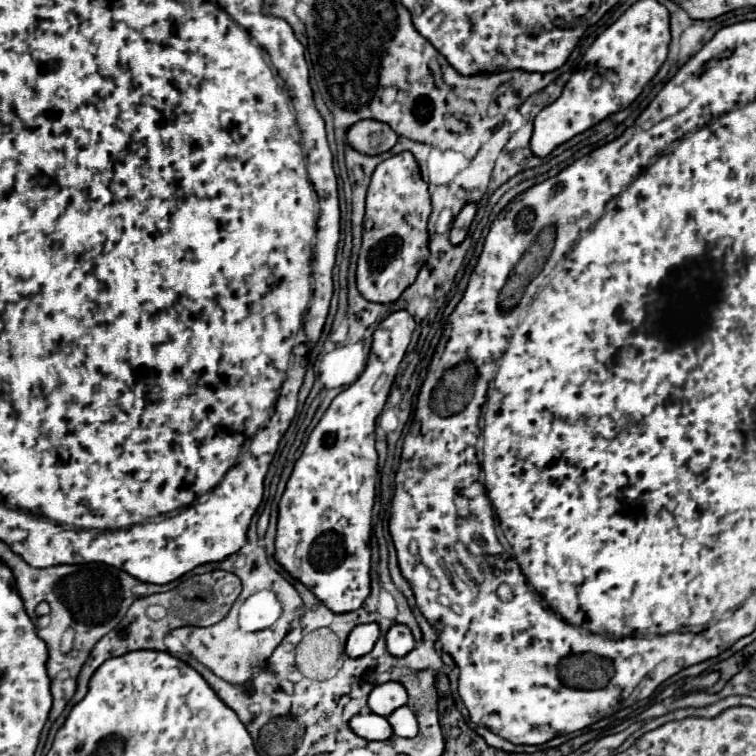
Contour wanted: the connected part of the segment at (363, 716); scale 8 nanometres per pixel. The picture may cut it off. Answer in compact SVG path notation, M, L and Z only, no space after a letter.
M369 711L351 717L349 727L355 735L359 735L367 741L387 741L393 735L387 719L375 715L375 713L369 713Z

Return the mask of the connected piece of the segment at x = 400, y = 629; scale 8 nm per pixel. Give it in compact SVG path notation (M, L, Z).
M395 623L387 635L385 635L385 643L387 643L387 651L395 657L403 657L407 655L413 647L415 647L415 641L413 641L413 635L411 635L411 629L407 625L399 625Z

